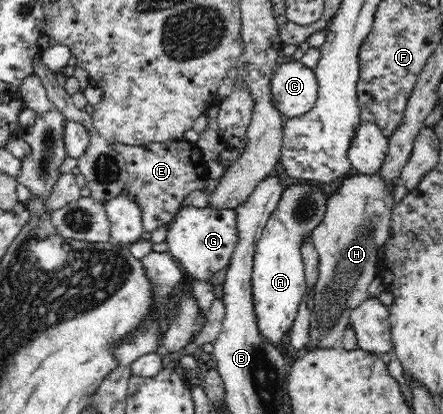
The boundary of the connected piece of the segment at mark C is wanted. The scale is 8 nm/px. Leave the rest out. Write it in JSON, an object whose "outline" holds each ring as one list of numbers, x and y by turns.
{"outline":[[294,59,283,60,272,77,274,104,285,118,301,116,314,107,318,95,315,71]]}

